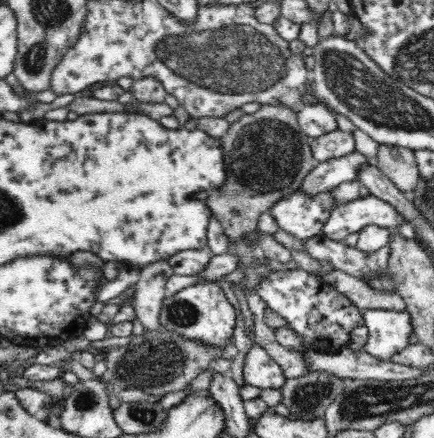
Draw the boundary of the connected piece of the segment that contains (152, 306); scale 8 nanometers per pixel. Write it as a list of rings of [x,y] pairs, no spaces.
[[[158,261],[139,270],[139,280],[135,283],[135,294],[130,304],[134,308],[135,317],[148,331],[161,328],[159,315],[167,296],[164,284],[172,275],[174,270],[166,261]]]

